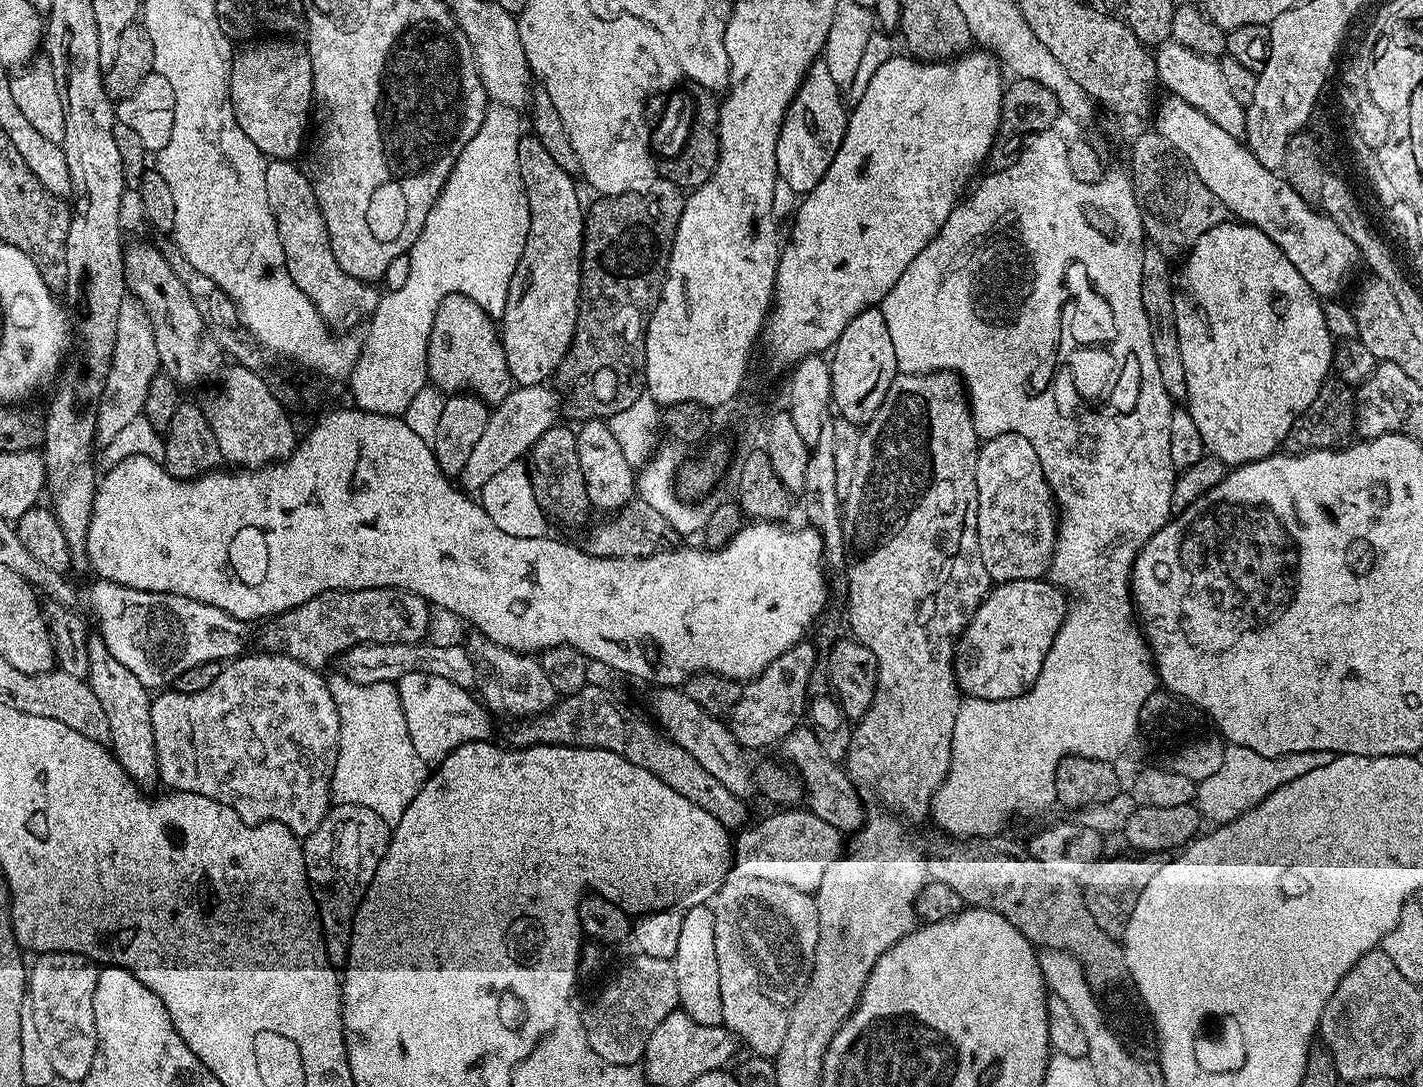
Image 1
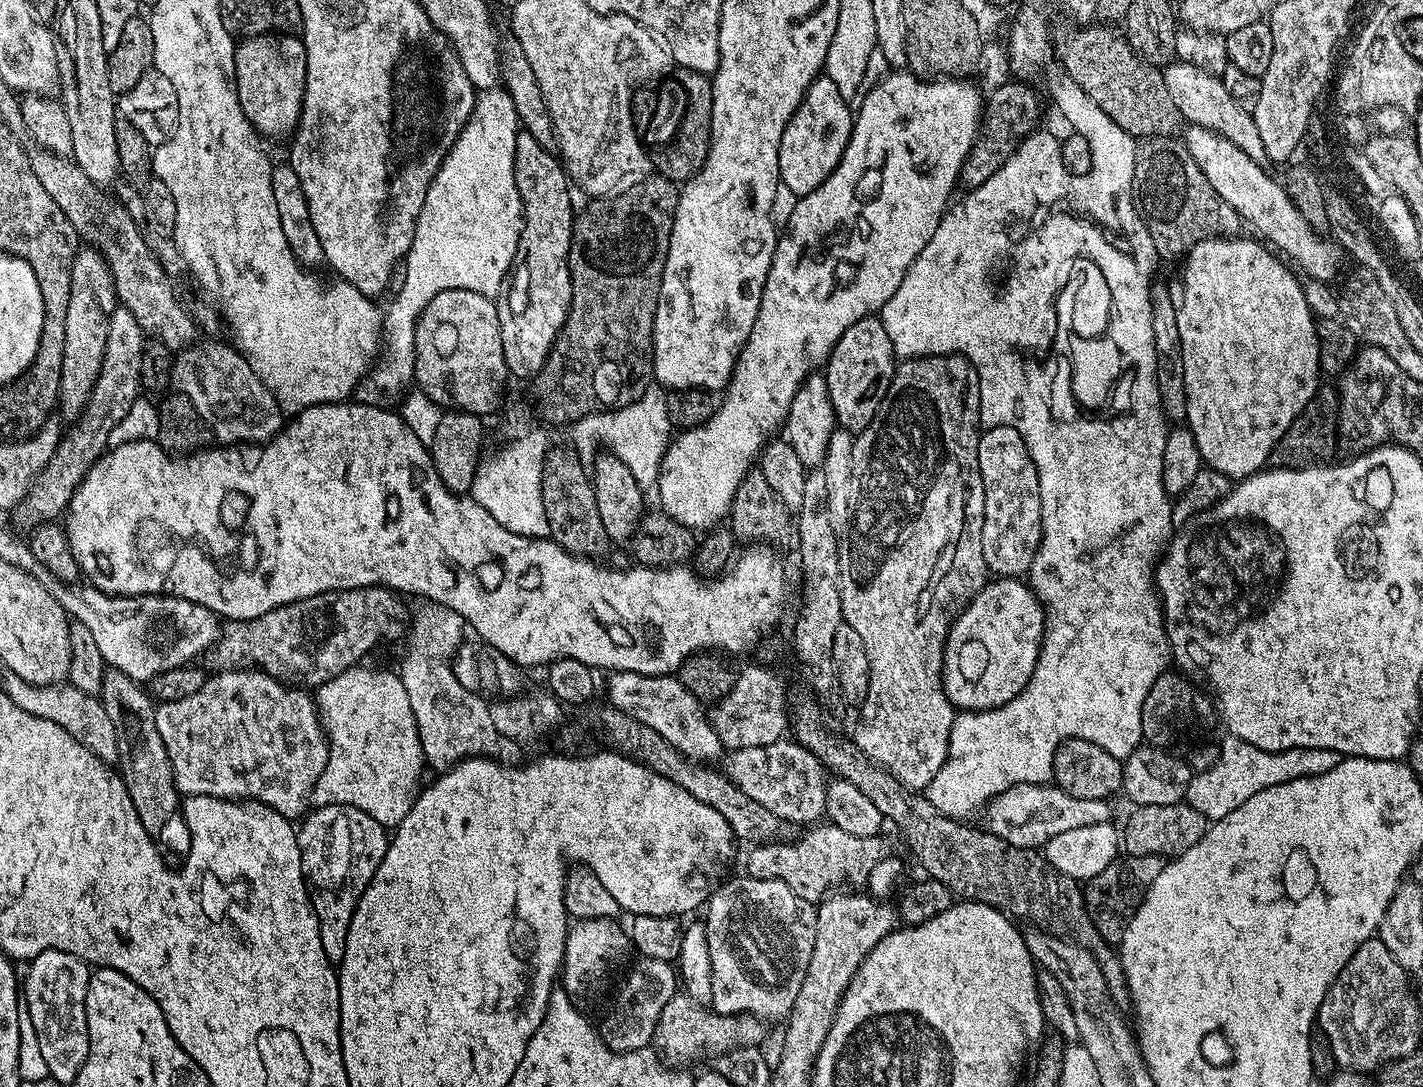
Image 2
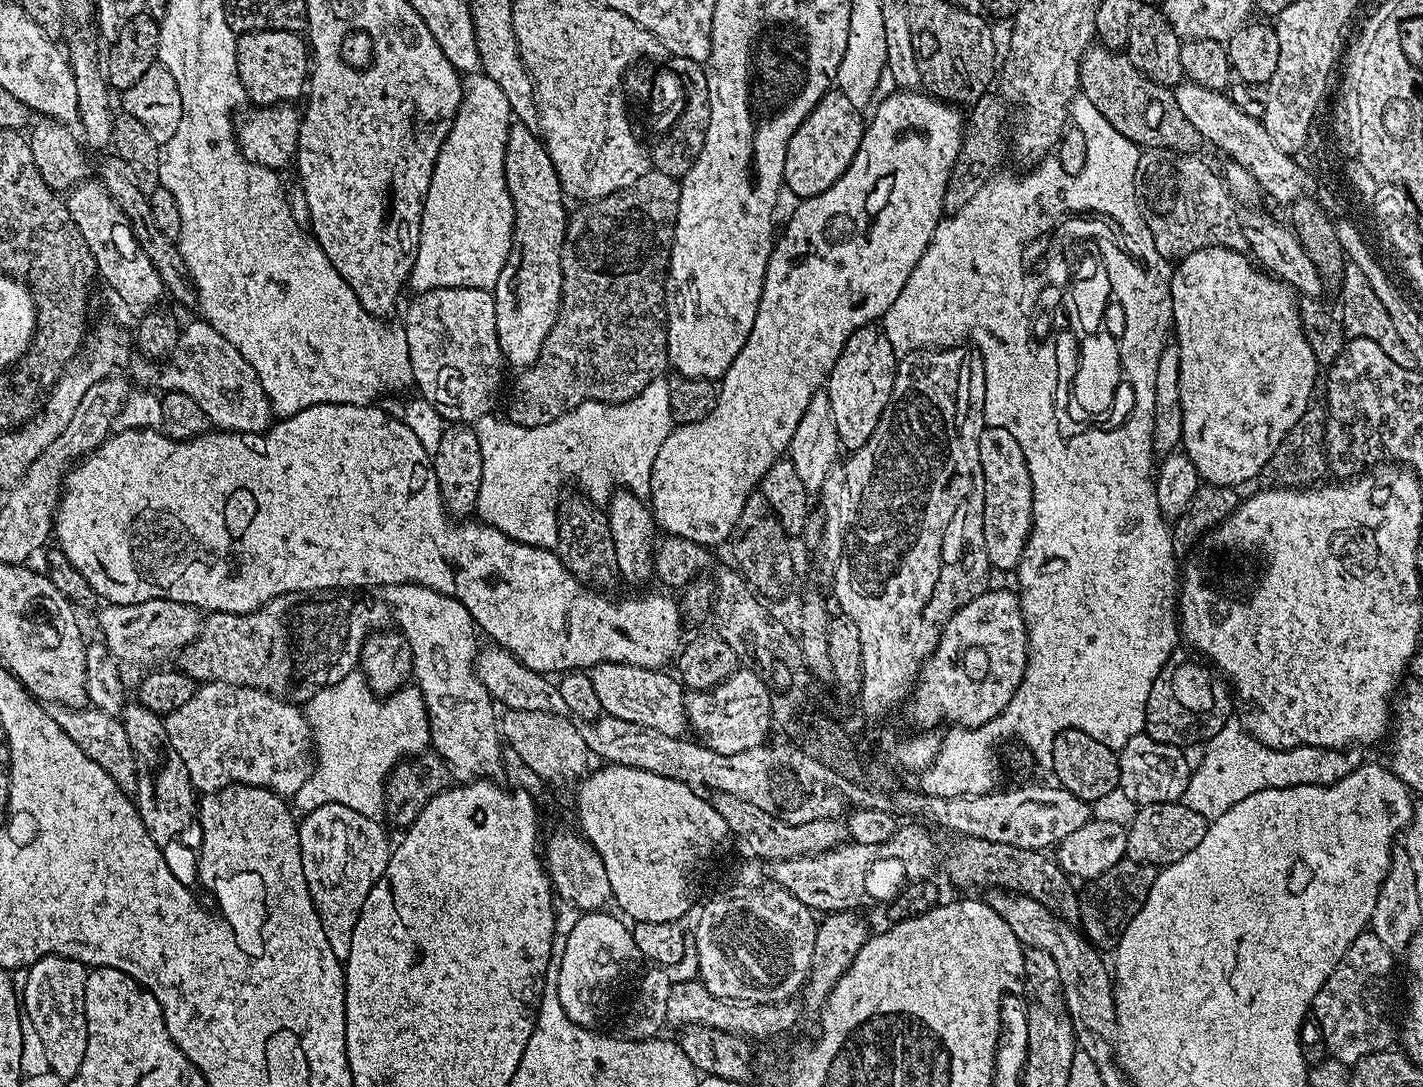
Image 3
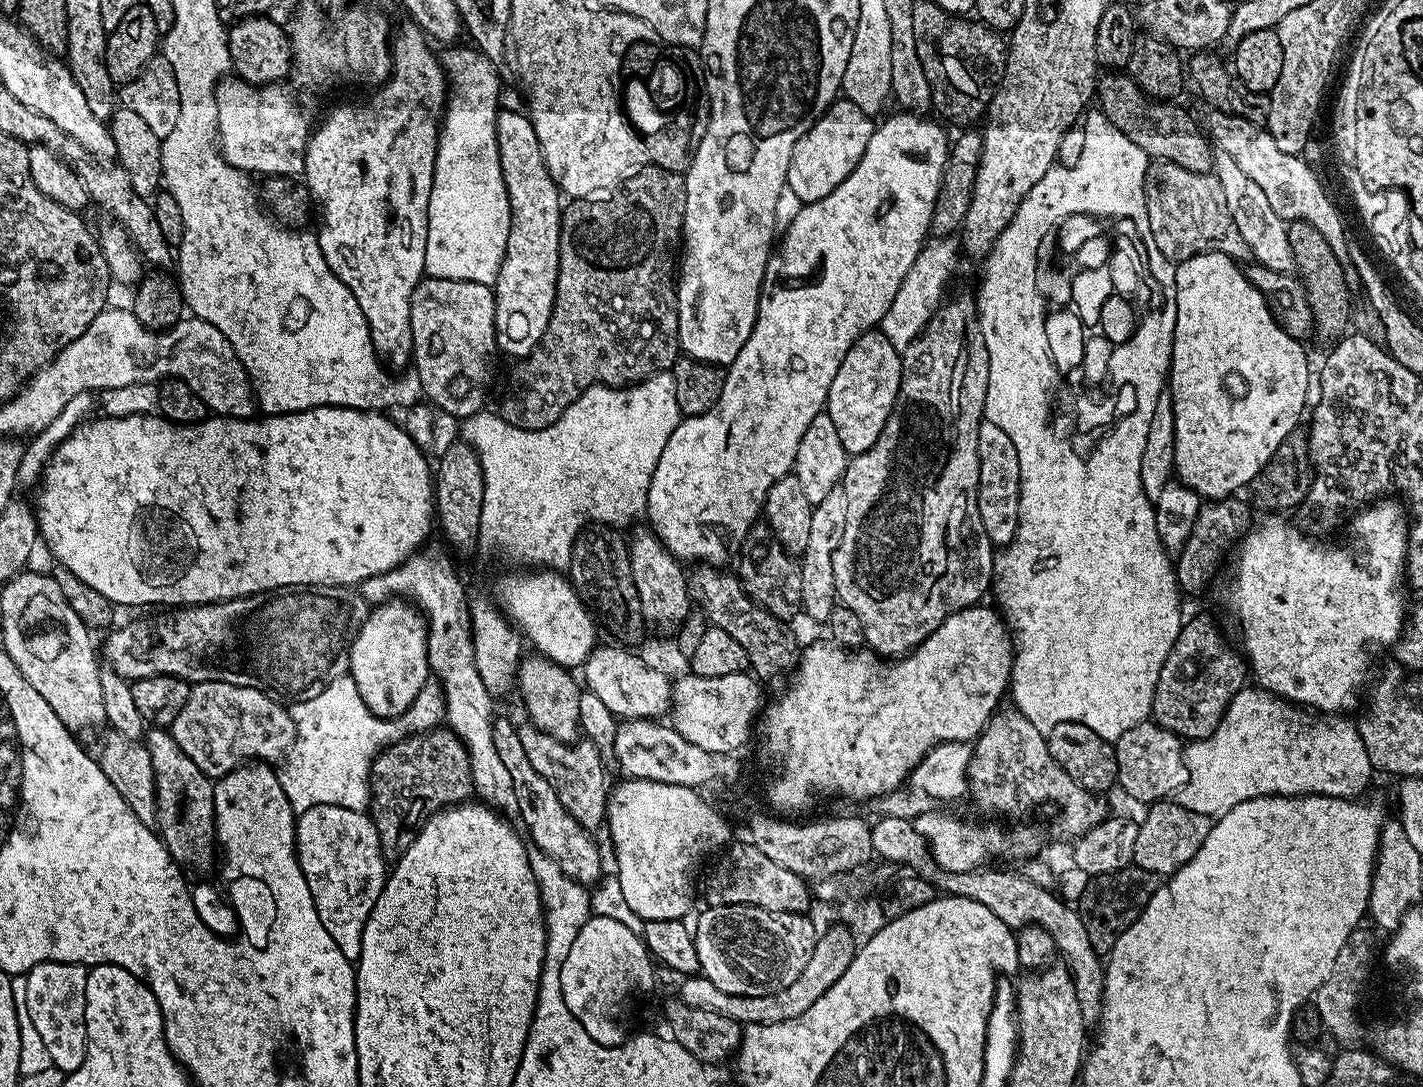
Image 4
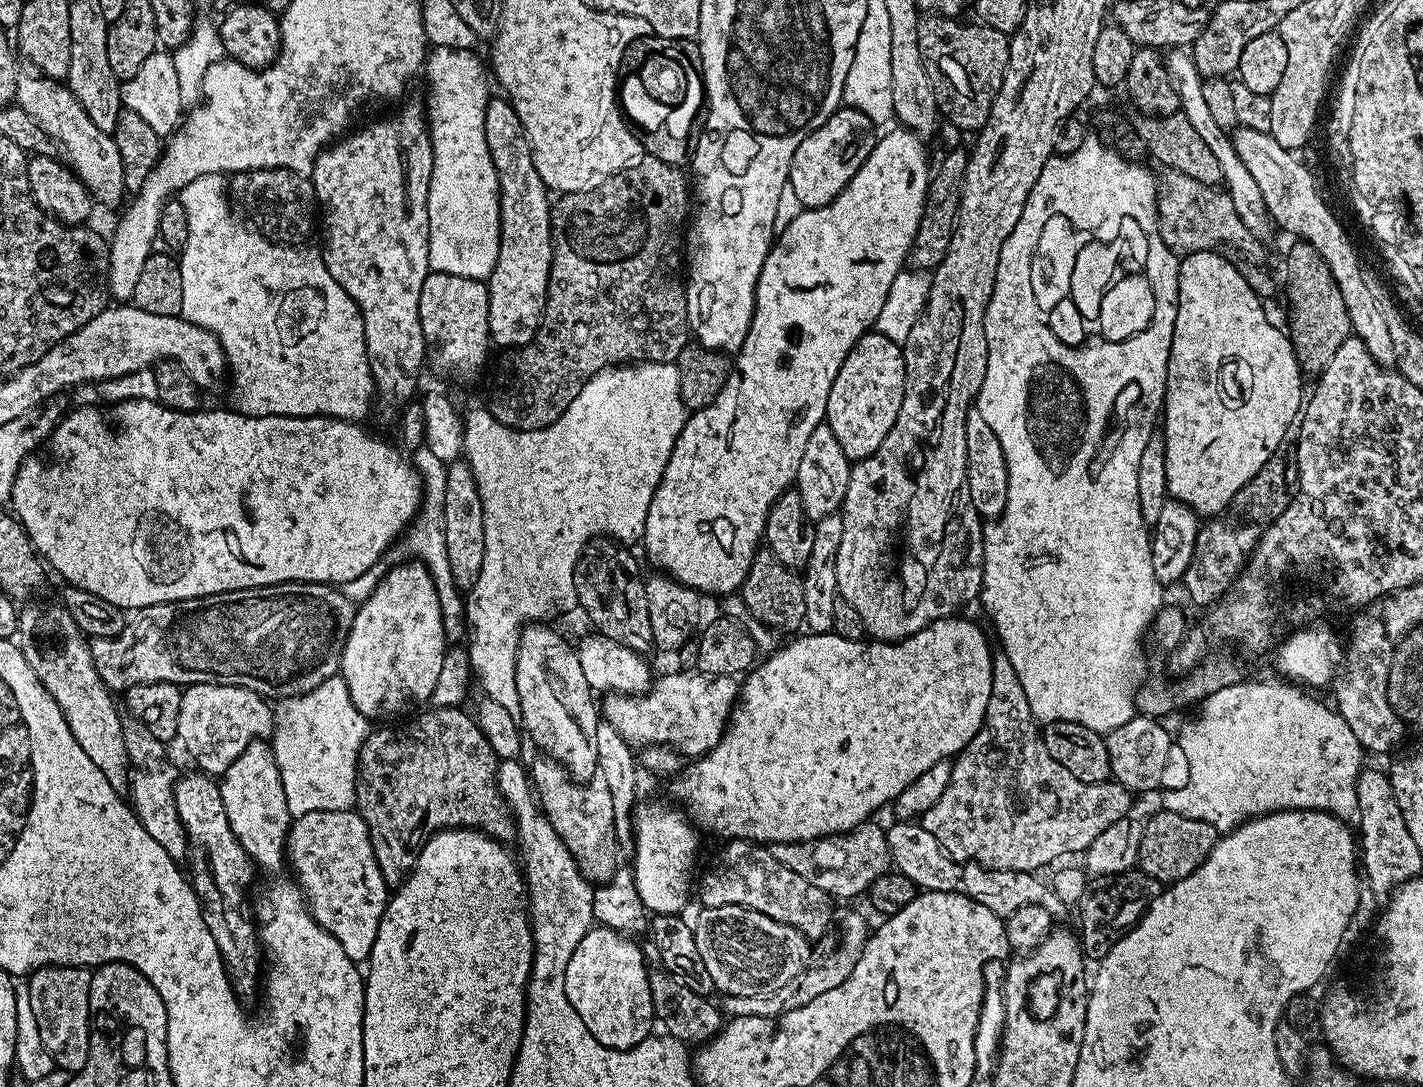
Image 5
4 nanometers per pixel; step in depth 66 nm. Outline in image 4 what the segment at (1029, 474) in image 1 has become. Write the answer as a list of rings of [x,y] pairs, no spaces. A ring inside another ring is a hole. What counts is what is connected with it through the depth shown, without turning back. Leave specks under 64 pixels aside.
[[[986,418],[978,426],[978,514],[993,545],[1007,546],[1018,526],[1020,501],[1020,455],[1006,430]]]

